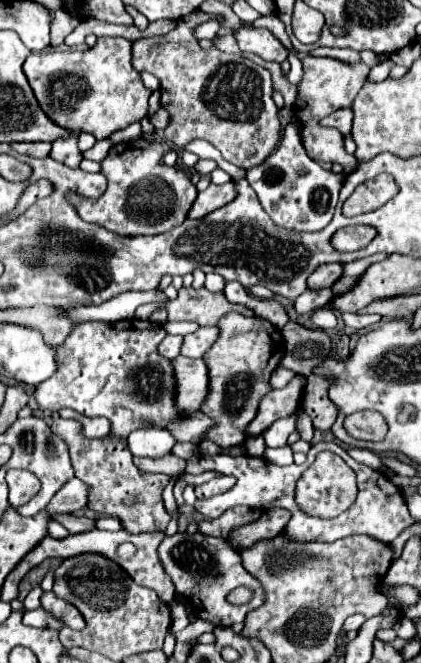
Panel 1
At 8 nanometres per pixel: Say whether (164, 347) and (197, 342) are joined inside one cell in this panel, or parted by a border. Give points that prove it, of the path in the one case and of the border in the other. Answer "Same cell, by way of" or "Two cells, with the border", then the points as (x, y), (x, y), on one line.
Two cells, with the border (180, 355), (181, 348), (184, 342), (184, 337)

